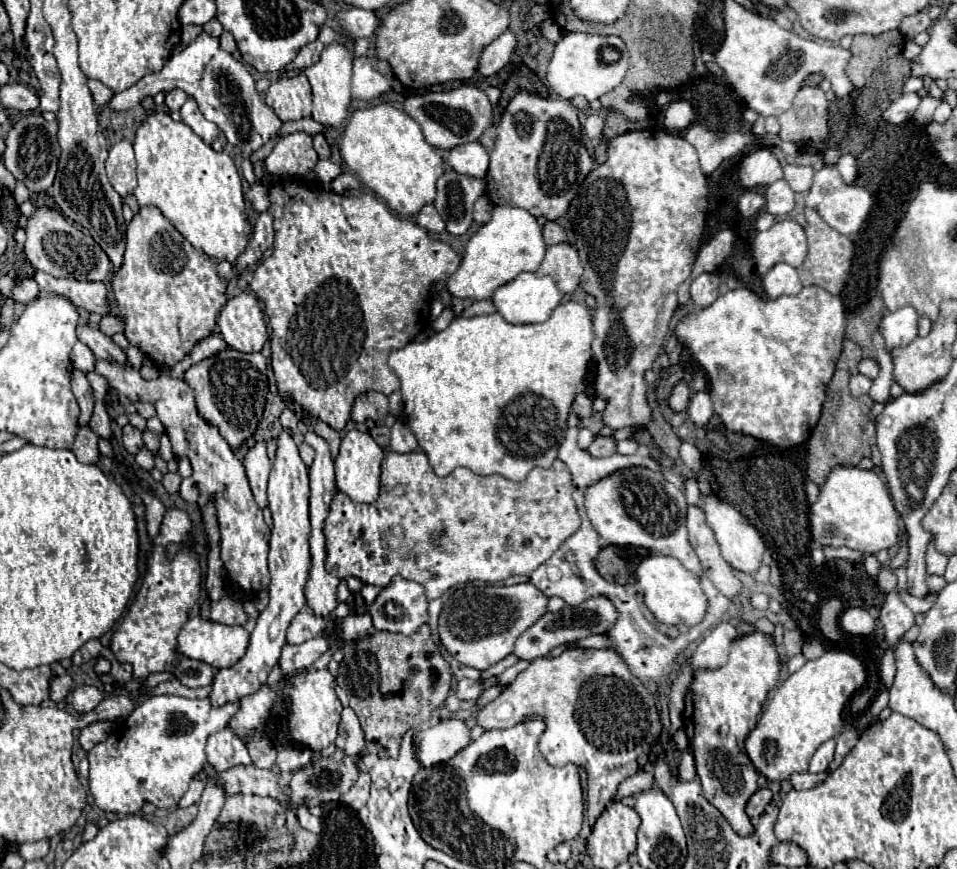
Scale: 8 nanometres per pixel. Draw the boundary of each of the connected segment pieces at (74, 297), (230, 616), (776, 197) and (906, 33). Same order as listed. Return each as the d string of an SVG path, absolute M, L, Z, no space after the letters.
M37 271L35 281L41 291L61 295L65 299L71 299L77 307L83 307L87 311L95 311L99 315L107 315L107 285L105 283L93 283L93 281L75 281L75 279L55 279L47 273Z
M223 597L221 601L203 607L201 615L205 615L211 621L225 623L225 625L245 625L248 619L242 604L229 597Z
M779 179L775 183L771 183L765 191L765 209L775 215L775 217L781 217L781 215L787 215L791 209L793 209L793 189L789 187L789 183L785 179Z
M919 11L919 13L915 13L915 15L909 15L909 17L905 17L903 21L901 21L901 25L899 25L899 31L901 31L901 35L905 37L905 39L913 39L917 33L921 33L921 31L927 31L929 27L931 27L931 19L929 19L929 15L925 13L925 11Z

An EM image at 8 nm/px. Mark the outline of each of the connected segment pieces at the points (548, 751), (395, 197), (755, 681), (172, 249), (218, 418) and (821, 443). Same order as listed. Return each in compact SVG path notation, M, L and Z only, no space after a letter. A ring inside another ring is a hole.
M579 647L563 651L559 657L531 661L495 701L481 709L477 723L483 729L507 729L533 713L545 717L547 723L547 731L539 743L547 763L555 767L575 763L587 769L587 819L591 827L613 801L619 783L649 763L651 747L663 729L653 693L629 671L621 655L613 649Z
M379 103L353 111L345 125L339 151L359 181L371 187L399 215L415 215L423 205L433 203L435 183L443 175L443 159L437 149L423 139L419 123L393 105Z
M753 631L733 639L729 647L729 661L723 667L695 671L685 695L683 727L693 749L703 795L721 811L739 835L751 835L753 831L745 805L747 799L759 789L759 771L753 767L745 751L745 739L757 725L767 693L779 681L779 671L781 659L773 637Z
M141 207L127 225L125 237L127 247L123 265L111 279L111 291L125 323L125 337L131 345L145 353L145 357L151 359L157 369L173 367L215 329L215 319L227 301L227 281L219 277L217 263L187 243L187 239L155 207Z
M231 349L217 353L215 357L203 359L187 369L183 381L195 391L195 403L199 415L215 425L221 437L235 451L239 449L257 429L263 409L265 397L269 393L267 387L267 365L261 353L241 353L237 351L237 359Z
M851 339L843 341L843 351L837 361L835 375L831 383L827 385L827 399L823 403L821 419L809 439L809 455L807 455L807 475L817 485L823 485L823 479L827 479L829 471L837 465L857 465L863 457L871 457L871 445L875 443L875 423L869 419L873 399L869 395L853 397L849 391L849 379L851 371L849 365L857 365L861 359L861 349Z

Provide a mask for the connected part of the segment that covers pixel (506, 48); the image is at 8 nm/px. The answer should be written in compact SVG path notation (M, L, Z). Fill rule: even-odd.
M505 31L503 35L499 35L493 43L489 43L483 49L483 53L479 57L477 73L483 77L489 77L489 75L495 75L497 71L501 71L509 63L511 55L515 51L515 45L517 45L517 39L511 31Z

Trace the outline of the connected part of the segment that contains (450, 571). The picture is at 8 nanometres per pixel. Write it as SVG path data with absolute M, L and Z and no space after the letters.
M389 451L381 463L381 493L377 497L375 503L369 503L363 507L363 503L355 503L351 501L345 493L337 491L333 501L331 501L331 507L329 507L329 515L323 523L323 533L325 533L325 551L327 551L327 557L325 557L325 569L339 577L339 579L347 579L347 577L359 577L363 583L369 583L369 585L377 585L377 587L387 587L393 579L393 575L401 575L403 579L409 579L409 581L415 581L419 585L425 587L427 591L427 599L437 599L441 597L449 587L455 587L455 585L463 585L463 583L469 583L469 581L487 581L487 583L495 583L495 581L505 581L507 577L511 575L529 575L531 571L535 571L535 567L539 567L541 563L545 563L559 547L561 543L571 537L577 529L579 529L579 513L575 509L575 501L571 497L573 493L573 483L571 483L571 473L567 471L567 465L559 459L555 459L555 463L549 467L549 469L543 469L543 467L533 467L529 471L529 475L523 479L523 481L509 481L505 479L503 475L475 475L473 471L465 469L465 467L459 467L455 471L451 471L447 477L437 477L435 471L431 469L429 461L427 461L427 455L423 451L413 451L413 453L407 453L407 455L399 455L395 451Z

